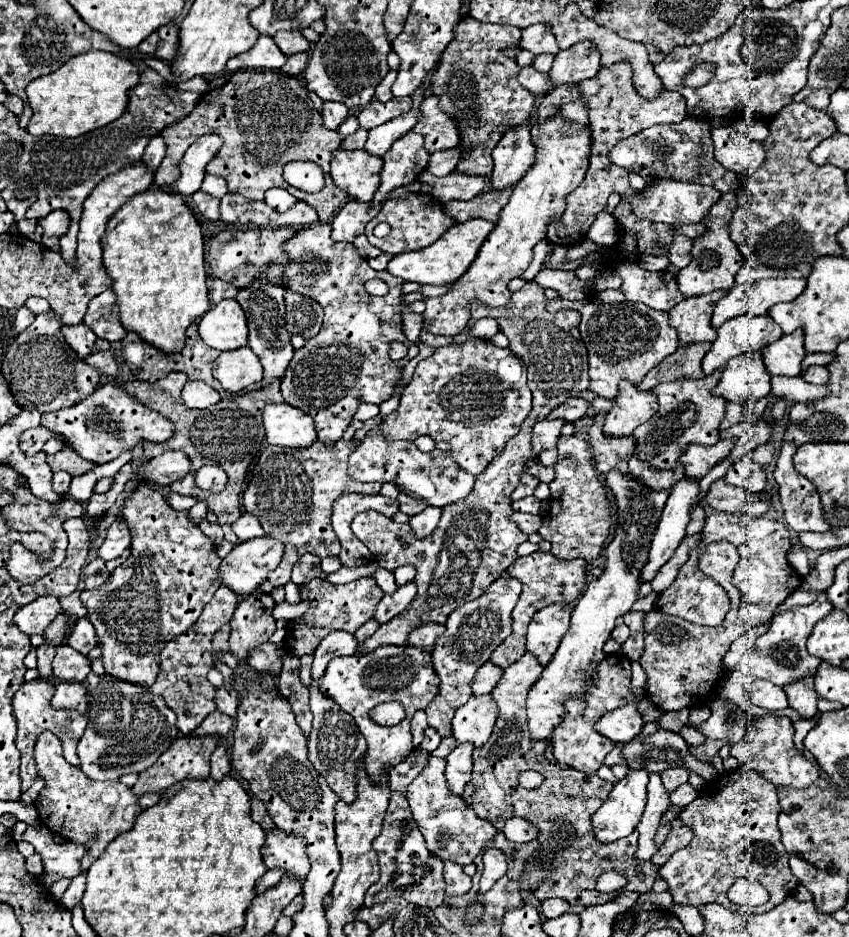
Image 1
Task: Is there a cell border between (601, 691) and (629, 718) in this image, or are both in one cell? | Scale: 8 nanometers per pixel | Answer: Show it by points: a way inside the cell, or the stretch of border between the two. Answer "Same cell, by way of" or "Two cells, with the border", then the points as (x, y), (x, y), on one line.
Two cells, with the border (614, 743), (605, 736), (602, 736), (602, 734), (598, 734), (594, 730), (594, 726), (600, 718), (603, 718), (603, 715), (634, 701)

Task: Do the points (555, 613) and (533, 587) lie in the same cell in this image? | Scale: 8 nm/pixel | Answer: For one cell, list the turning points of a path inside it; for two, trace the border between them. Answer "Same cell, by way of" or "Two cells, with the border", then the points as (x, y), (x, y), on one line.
Two cells, with the border (527, 651), (527, 627), (530, 625), (534, 614), (538, 610), (550, 606), (550, 604), (569, 604), (574, 602)

